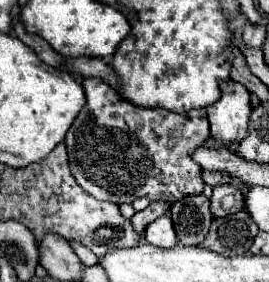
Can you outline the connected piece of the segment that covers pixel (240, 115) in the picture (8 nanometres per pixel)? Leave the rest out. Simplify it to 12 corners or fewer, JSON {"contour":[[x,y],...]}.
{"contour":[[222,83],[206,107],[214,141],[232,145],[248,135],[250,93]]}

